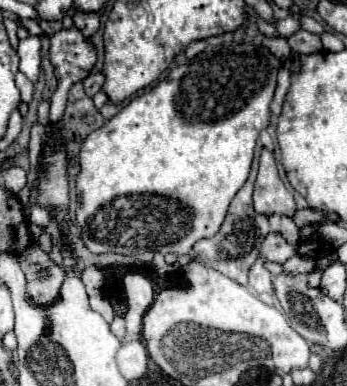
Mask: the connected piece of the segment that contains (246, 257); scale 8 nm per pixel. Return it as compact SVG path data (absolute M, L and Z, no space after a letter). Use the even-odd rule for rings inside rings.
M248 179L244 183L244 187L236 193L236 197L230 203L228 215L220 227L220 231L210 237L210 239L202 239L192 247L192 257L194 261L204 263L206 267L212 267L220 273L224 273L226 277L246 285L246 277L248 277L248 269L252 267L252 263L258 259L260 253L260 245L264 241L264 237L270 233L270 225L268 225L268 217L266 215L258 215L252 209L252 181Z

